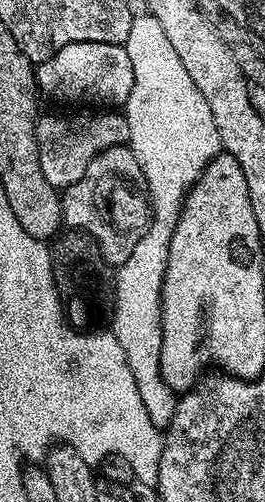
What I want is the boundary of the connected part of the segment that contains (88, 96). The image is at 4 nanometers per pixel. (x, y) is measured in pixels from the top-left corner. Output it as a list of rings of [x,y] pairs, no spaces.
[[[72,42],[46,62],[36,63],[37,89],[57,102],[98,102],[101,108],[121,108],[131,96],[135,72],[122,44]]]

